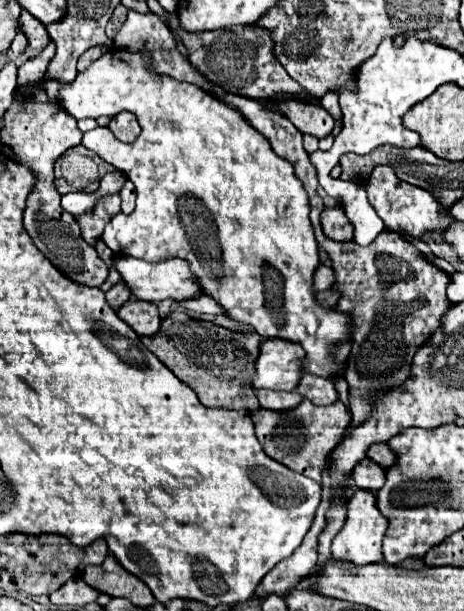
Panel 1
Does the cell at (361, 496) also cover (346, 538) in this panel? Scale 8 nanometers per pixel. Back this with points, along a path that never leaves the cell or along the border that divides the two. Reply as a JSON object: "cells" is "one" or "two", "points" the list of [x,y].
{"cells":"one","points":[[357,517]]}

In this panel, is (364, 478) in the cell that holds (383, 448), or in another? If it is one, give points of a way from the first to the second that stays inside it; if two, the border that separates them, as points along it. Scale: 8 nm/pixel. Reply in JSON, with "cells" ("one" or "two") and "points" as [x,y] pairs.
{"cells":"two","points":[[367,456],[369,457],[369,459],[375,461],[375,463],[381,465],[381,467],[384,467],[386,470]]}

